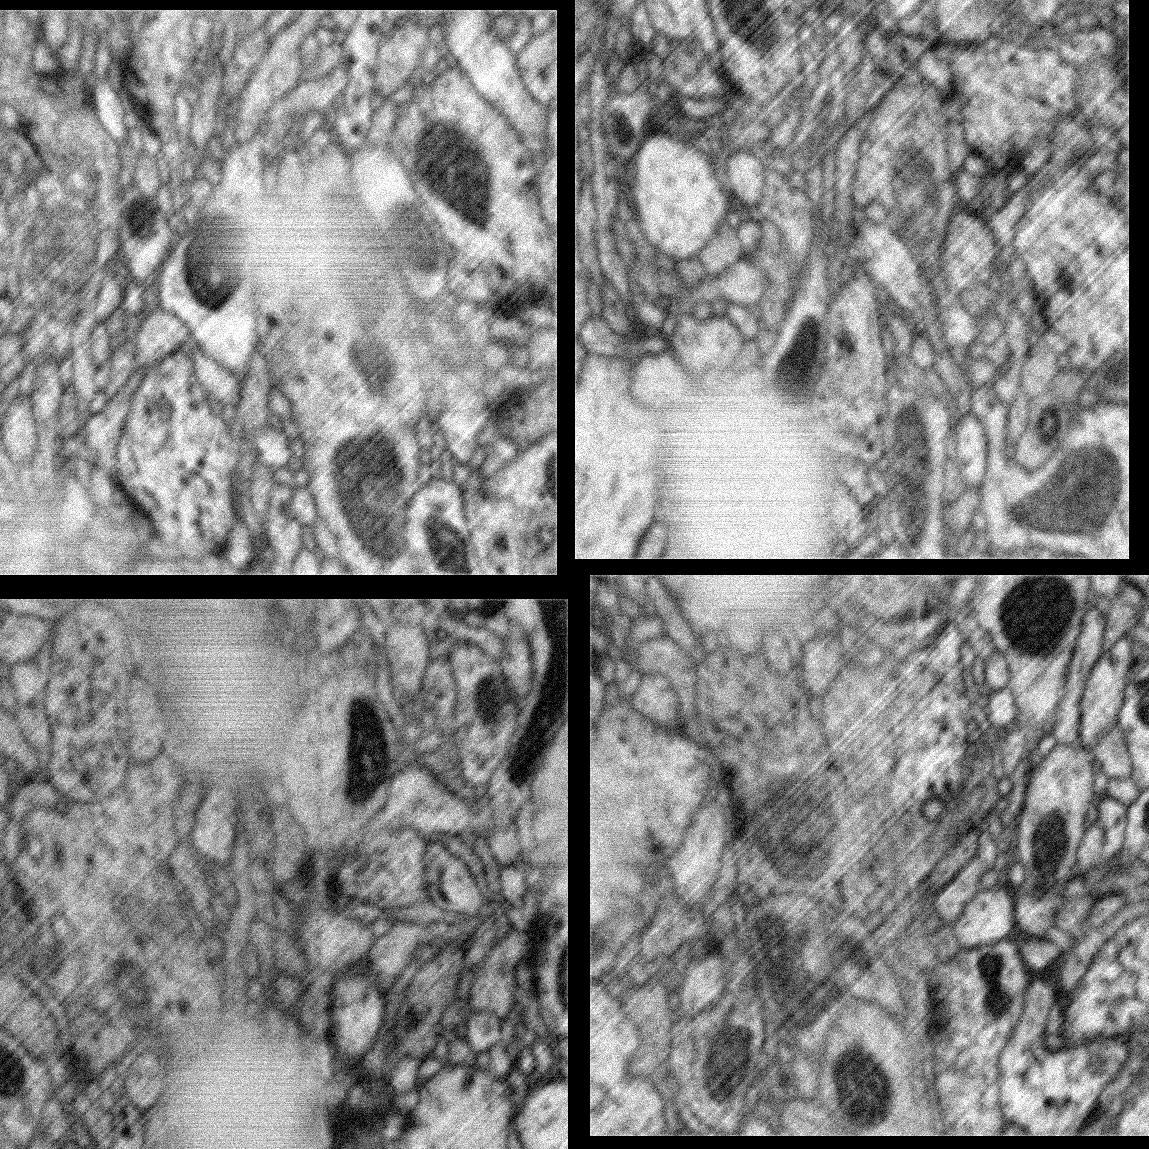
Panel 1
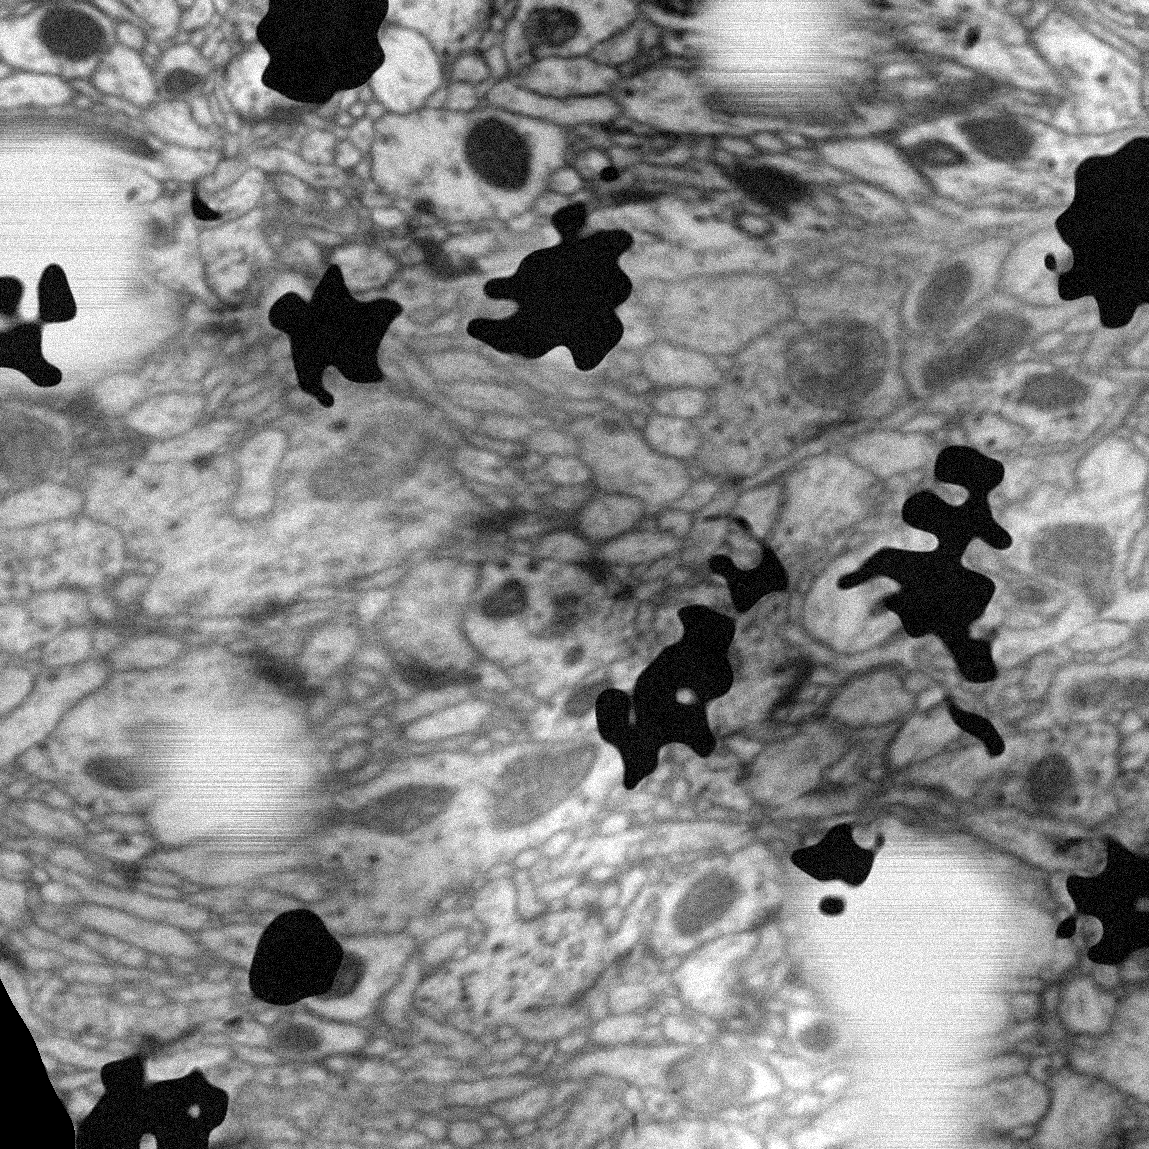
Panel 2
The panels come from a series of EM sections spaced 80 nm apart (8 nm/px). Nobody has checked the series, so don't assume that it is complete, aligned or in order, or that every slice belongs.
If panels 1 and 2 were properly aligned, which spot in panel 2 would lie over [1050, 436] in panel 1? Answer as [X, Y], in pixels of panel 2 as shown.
[1023, 592]

